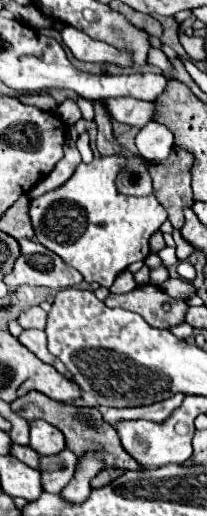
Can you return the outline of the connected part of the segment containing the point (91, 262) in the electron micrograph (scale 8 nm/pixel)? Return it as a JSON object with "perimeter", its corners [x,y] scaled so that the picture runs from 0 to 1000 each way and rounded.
{"perimeter":[[[594,298],[478,302],[440,318],[382,318],[314,357],[159,384],[140,395],[179,465],[382,523],[411,547],[478,547],[517,558],[623,512],[710,500],[720,457],[807,426],[807,407],[749,388],[739,372],[691,384],[565,372],[556,349],[604,318]]]}

